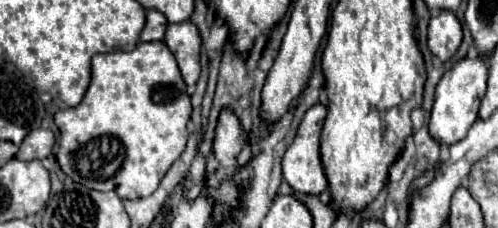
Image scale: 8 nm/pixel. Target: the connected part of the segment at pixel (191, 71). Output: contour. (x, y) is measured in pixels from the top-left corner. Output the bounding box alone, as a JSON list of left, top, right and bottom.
[165,20,201,86]

